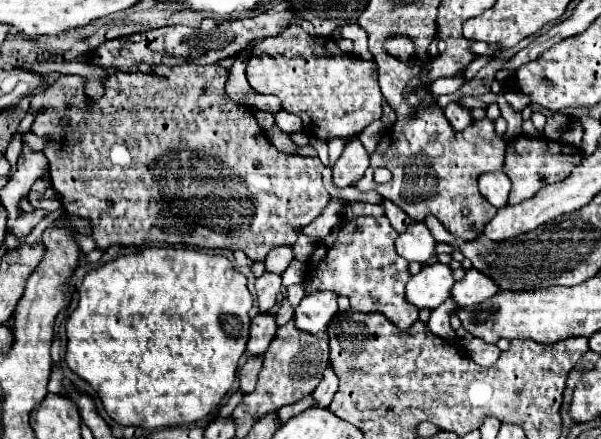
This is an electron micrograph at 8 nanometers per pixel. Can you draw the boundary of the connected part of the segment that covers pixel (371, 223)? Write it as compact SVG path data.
M386 216L380 218L342 218L334 230L320 240L314 250L304 278L306 294L316 290L332 290L348 296L350 306L362 312L382 312L400 330L408 330L418 320L418 310L404 298L404 286L410 280L408 262L396 254L394 240L398 232L390 226Z

